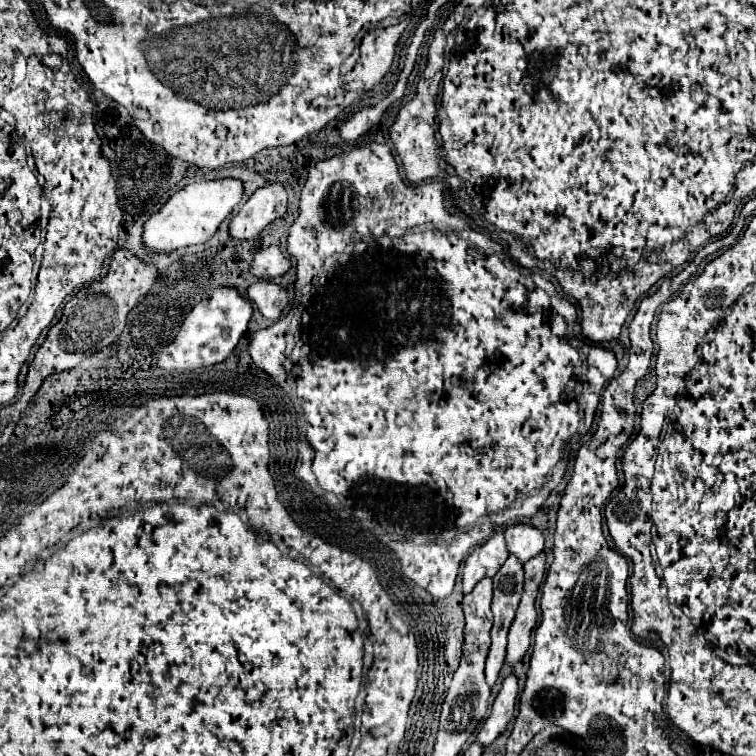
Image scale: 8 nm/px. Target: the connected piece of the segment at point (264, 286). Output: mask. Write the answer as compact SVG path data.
M256 281L246 291L248 299L258 307L258 311L268 319L278 319L288 305L286 287L272 281Z

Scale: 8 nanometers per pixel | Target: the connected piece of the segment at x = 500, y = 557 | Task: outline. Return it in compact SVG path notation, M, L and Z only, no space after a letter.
M498 531L494 533L484 545L476 547L472 551L472 555L466 559L464 565L464 575L462 575L462 587L464 593L470 593L470 589L482 579L482 577L492 577L502 563L506 561L508 551L506 551L506 541L504 541L504 533Z

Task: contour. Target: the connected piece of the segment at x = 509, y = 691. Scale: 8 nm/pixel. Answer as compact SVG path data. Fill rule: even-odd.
M512 673L504 679L502 689L500 689L500 693L496 695L496 699L492 703L492 711L490 711L488 719L484 721L480 733L478 733L478 741L484 747L494 743L496 737L506 729L508 721L514 717L516 697L518 697L518 677Z

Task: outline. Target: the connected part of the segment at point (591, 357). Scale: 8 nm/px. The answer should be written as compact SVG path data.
M597 345L596 348L591 348L590 353L586 355L586 375L588 375L586 381L594 381L594 383L590 383L590 387L600 389L598 383L602 381L600 385L604 385L608 379L614 377L614 373L616 373L614 353Z

